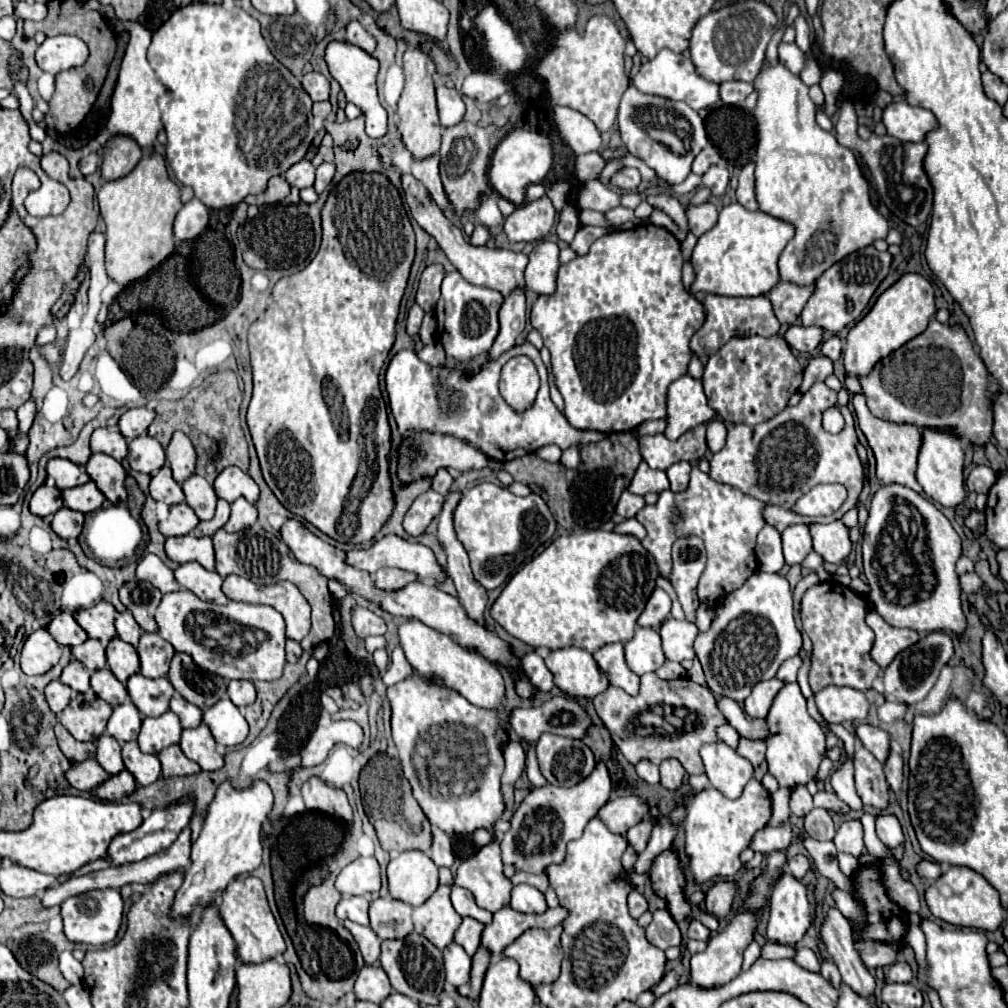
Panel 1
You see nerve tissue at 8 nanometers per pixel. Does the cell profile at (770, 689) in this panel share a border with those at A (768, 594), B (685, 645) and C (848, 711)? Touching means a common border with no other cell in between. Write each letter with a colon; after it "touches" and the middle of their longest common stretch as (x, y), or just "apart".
A: touches (755, 686)
B: apart
C: apart

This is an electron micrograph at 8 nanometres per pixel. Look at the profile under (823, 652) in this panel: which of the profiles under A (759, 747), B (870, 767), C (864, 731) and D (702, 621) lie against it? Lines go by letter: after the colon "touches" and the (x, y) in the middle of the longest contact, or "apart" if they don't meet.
A: apart
B: apart
C: apart
D: apart

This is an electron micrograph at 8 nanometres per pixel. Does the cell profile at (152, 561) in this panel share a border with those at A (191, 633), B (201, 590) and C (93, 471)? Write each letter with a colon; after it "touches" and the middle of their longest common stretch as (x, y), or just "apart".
A: touches (171, 591)
B: touches (176, 580)
C: apart

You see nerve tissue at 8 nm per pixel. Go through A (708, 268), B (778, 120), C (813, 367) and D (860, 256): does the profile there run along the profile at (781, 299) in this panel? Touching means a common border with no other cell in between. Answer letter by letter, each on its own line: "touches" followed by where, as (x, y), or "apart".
A: touches (772, 287)
B: touches (796, 284)
C: apart
D: touches (807, 300)

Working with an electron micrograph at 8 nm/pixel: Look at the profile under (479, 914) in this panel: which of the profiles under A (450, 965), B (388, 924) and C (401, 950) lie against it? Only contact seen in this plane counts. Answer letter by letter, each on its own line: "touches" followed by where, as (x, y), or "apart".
A: apart
B: apart
C: apart

